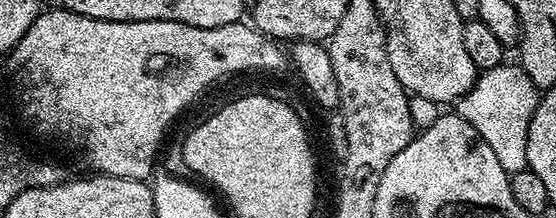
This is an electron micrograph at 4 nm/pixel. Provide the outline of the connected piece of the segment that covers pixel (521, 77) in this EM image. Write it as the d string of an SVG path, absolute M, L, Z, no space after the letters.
M506 62L497 68L486 68L478 75L466 96L456 101L456 115L462 116L479 134L487 146L491 146L499 166L507 173L521 172L527 166L527 130L537 109L539 89L527 78L520 63Z

